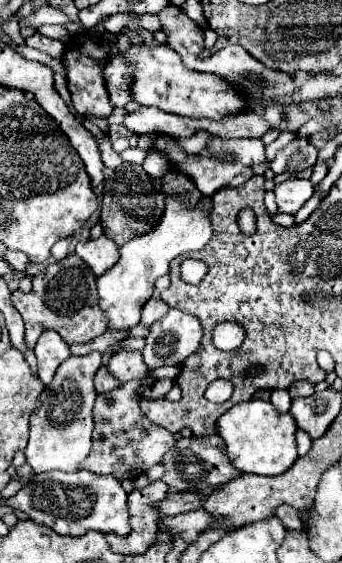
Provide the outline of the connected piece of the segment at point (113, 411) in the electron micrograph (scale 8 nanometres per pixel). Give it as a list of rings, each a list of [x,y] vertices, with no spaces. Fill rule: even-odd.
[[[141,380],[124,383],[110,393],[100,393],[94,405],[94,433],[92,433],[92,451],[80,463],[78,469],[86,469],[96,475],[114,475],[116,479],[134,479],[146,473],[152,465],[160,463],[164,453],[176,443],[174,435],[164,427],[152,423],[140,411],[139,398]]]

